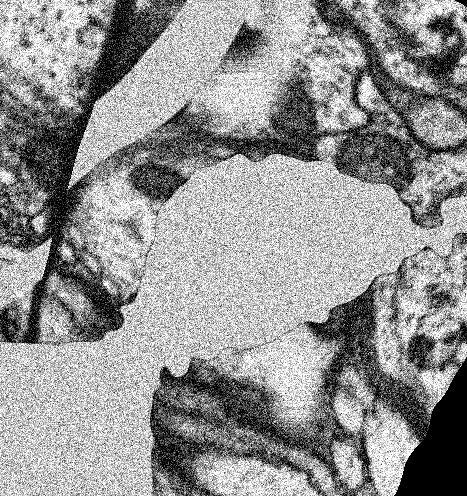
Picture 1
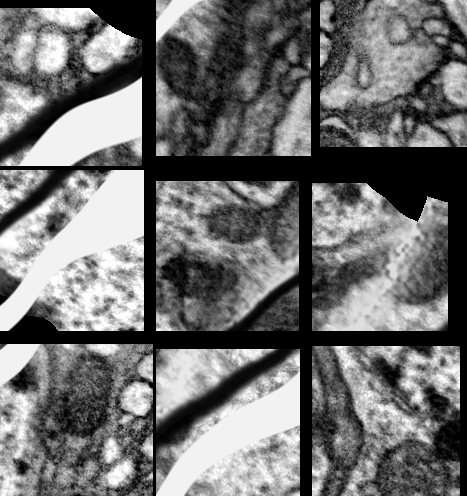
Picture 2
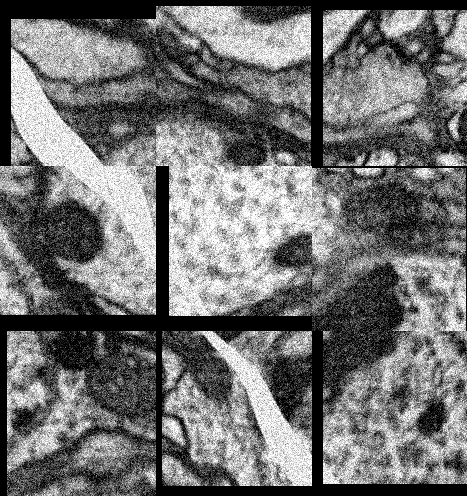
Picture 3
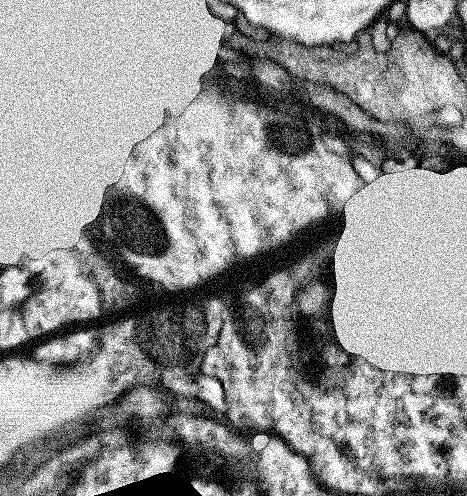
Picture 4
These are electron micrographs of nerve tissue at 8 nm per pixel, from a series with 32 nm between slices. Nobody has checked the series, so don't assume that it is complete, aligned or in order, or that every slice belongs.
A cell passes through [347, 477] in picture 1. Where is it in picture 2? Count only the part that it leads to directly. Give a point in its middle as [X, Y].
[107, 46]

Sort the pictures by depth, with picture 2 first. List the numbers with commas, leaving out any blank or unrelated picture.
2, 4, 3, 1

